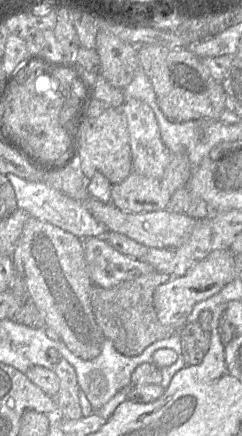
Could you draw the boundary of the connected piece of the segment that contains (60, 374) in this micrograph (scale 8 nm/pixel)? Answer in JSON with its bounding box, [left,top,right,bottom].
[54,358,83,420]

